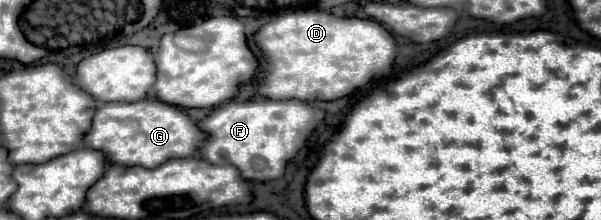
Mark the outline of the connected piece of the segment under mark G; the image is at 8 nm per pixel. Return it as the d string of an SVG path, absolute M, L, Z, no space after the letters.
M155 98L139 100L133 104L101 104L95 110L91 130L87 130L83 136L83 142L89 148L107 152L107 160L111 160L111 164L139 164L145 168L155 168L163 164L163 160L171 160L175 156L195 156L201 140L203 132L187 114Z

